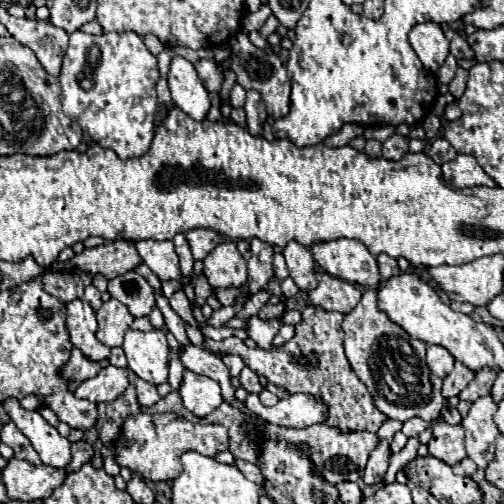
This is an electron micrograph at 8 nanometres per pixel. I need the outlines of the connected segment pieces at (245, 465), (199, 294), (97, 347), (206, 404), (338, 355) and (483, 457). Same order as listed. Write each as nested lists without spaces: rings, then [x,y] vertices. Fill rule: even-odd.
[[[236,459],[236,467],[244,473],[246,479],[254,481],[254,483],[264,483],[264,477],[260,473],[260,469],[254,465],[254,463],[248,463],[248,461],[242,461],[242,459]]]
[[[204,273],[196,275],[196,279],[194,279],[194,291],[196,291],[196,303],[204,305],[206,299],[210,297],[210,293],[212,293],[212,287],[210,287],[208,279],[204,277]]]
[[[80,299],[68,303],[66,307],[68,307],[66,327],[68,327],[68,333],[70,333],[72,345],[78,347],[92,361],[108,359],[110,347],[106,347],[104,343],[100,343],[96,339],[98,323],[96,323],[94,309],[90,305],[86,305],[86,311],[84,311],[84,303]]]
[[[188,369],[184,371],[184,379],[178,387],[178,393],[182,397],[184,407],[192,411],[196,417],[210,415],[222,403],[220,385],[210,377],[196,375]]]
[[[306,307],[302,311],[302,321],[296,325],[296,335],[282,347],[264,351],[264,349],[250,349],[246,347],[238,337],[230,337],[224,341],[210,341],[206,339],[206,347],[210,351],[224,351],[224,353],[238,353],[246,361],[246,365],[258,373],[264,375],[270,383],[286,387],[290,393],[312,393],[314,397],[320,397],[328,409],[328,425],[336,425],[342,431],[372,431],[376,433],[380,425],[388,419],[384,413],[380,413],[374,405],[374,397],[368,393],[366,385],[356,377],[352,371],[346,355],[344,355],[344,331],[340,327],[344,315],[336,311],[324,311],[320,307]],[[310,351],[316,353],[316,363],[300,363],[304,357],[310,355]]]
[[[486,395],[472,403],[468,415],[462,421],[462,427],[466,431],[466,453],[482,469],[494,457],[494,453],[488,451],[492,449],[494,439],[500,433],[492,419],[494,413],[496,413],[496,403],[490,395]]]

